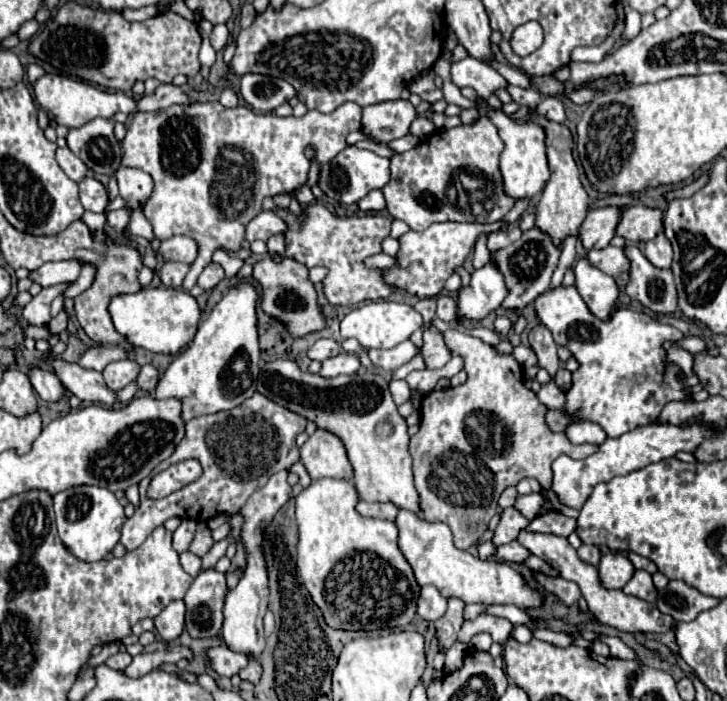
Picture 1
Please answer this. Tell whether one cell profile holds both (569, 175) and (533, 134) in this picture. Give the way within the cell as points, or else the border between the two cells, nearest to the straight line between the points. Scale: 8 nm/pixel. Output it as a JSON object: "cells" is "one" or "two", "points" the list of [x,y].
{"cells":"two","points":[[534,121],[542,125],[547,132],[547,159],[550,177],[540,194]]}

